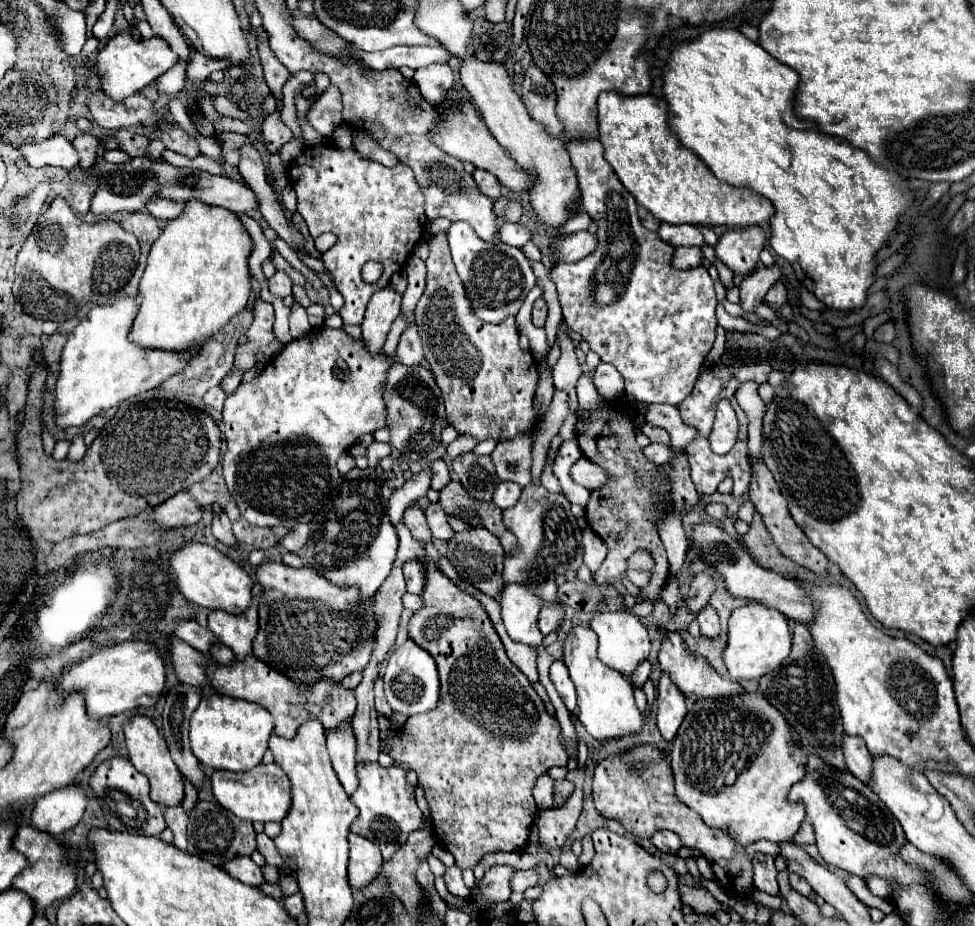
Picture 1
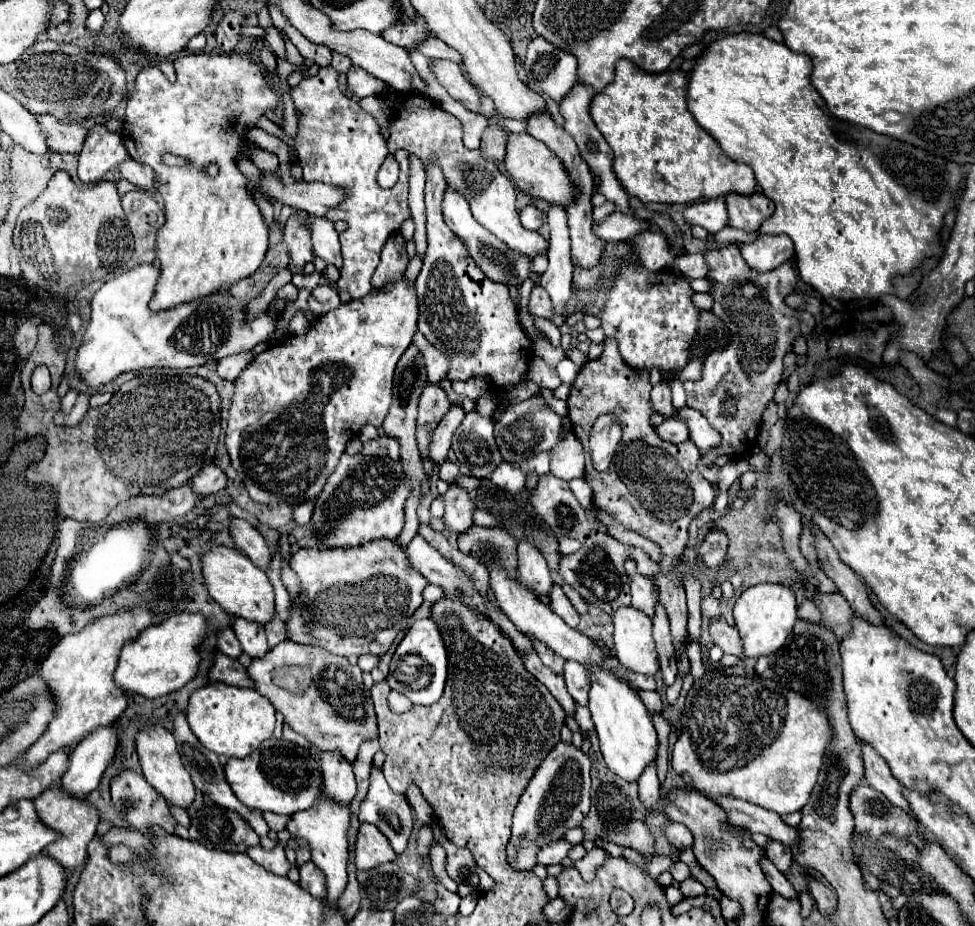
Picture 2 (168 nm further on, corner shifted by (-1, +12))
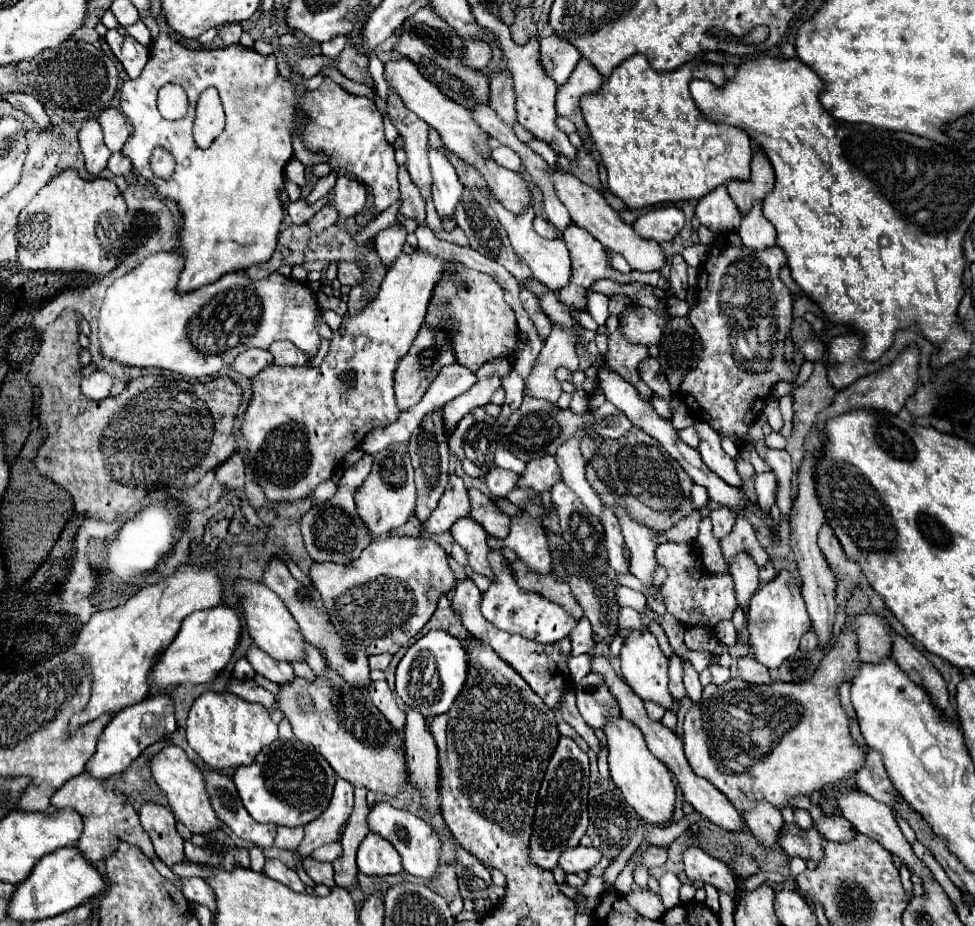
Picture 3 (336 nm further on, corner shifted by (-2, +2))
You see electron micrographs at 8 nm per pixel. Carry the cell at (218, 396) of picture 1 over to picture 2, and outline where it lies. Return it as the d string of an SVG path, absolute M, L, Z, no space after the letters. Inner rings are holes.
M239 353L239 355L231 355L231 357L223 357L215 363L215 371L221 379L225 381L235 381L237 375L247 367L247 363L253 359L251 353Z

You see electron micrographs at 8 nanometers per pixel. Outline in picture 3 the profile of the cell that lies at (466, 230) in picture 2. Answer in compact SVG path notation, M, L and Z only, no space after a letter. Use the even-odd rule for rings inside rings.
M428 143L428 159L432 171L432 197L436 211L440 215L454 215L456 203L460 201L460 191L464 185L458 181L458 175L446 155Z

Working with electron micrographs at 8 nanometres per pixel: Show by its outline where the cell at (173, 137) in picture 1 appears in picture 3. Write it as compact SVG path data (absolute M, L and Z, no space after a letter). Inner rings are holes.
M162 29L152 41L150 57L140 77L130 79L122 85L120 109L130 119L134 129L122 153L132 161L136 173L140 173L142 177L150 177L160 197L174 199L182 209L184 231L180 251L186 257L186 267L178 281L180 291L194 291L196 287L214 283L226 273L244 271L256 263L266 263L272 257L284 219L284 205L280 201L280 191L284 189L284 167L294 157L292 137L298 131L296 101L296 87L280 77L276 69L276 55L260 55L256 49L248 49L242 45L228 45L218 49L188 49L166 29ZM166 83L178 83L188 93L188 115L180 121L168 121L158 113L156 95L158 89ZM208 87L216 87L220 93L220 101L226 113L226 129L214 139L208 149L200 149L192 139L192 123L198 95ZM156 147L170 151L176 159L176 169L170 179L160 179L150 169L150 157Z

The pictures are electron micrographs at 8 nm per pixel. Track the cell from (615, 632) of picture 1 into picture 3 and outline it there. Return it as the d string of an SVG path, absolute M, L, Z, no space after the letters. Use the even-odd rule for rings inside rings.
M632 631L626 637L626 643L622 647L620 653L620 661L622 661L622 677L626 679L626 683L632 687L632 691L642 699L642 701L654 701L658 705L662 705L664 709L672 709L674 699L668 691L668 659L664 657L664 653L658 647L658 641L652 633L648 631Z

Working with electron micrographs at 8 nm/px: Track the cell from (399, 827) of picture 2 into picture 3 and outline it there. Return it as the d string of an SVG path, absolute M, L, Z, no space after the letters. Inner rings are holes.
M384 801L384 803L378 803L370 809L368 825L370 825L370 831L382 835L384 839L388 839L396 847L396 851L402 857L402 865L404 865L406 873L410 873L414 877L422 877L426 881L434 881L438 861L440 861L440 845L442 843L440 843L438 833L424 819L420 819L408 811L396 809Z

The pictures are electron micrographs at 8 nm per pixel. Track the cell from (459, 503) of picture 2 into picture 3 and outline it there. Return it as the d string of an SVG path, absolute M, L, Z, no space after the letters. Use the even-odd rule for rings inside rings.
M470 489L470 505L472 505L472 519L478 519L480 525L486 529L488 535L504 539L508 535L510 517L496 507L492 497L484 495L478 489Z

